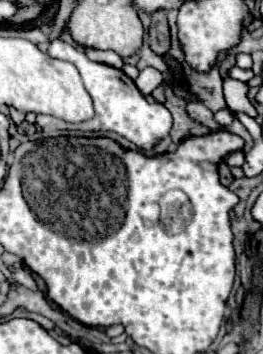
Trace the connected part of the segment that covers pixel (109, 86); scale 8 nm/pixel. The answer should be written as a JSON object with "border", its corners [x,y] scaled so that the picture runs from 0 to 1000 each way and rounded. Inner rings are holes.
{"border":[[[228,107],[198,113],[198,124],[183,136],[183,153],[198,164],[274,175],[297,192],[297,203],[312,215],[312,232],[319,232],[327,254],[342,260],[342,271],[357,282],[357,333],[342,333],[327,345],[304,345],[304,350],[259,350],[243,339],[183,333],[167,322],[144,322],[144,345],[137,350],[152,362],[183,362],[183,367],[259,362],[259,367],[365,367],[365,373],[426,367],[426,373],[487,390],[494,401],[510,401],[525,418],[578,418],[624,379],[646,373],[646,356],[654,356],[646,316],[616,294],[563,294],[555,277],[517,249],[517,237],[464,198],[441,198],[426,186],[335,169],[319,141],[304,141],[289,130],[266,130],[266,124],[236,119]]]}

